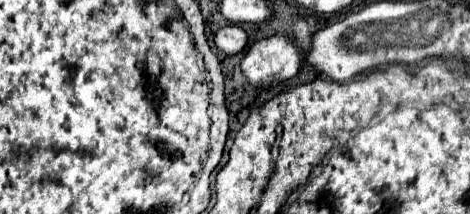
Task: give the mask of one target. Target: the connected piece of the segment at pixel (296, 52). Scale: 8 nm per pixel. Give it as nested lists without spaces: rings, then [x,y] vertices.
[[[276,34],[258,40],[250,46],[242,58],[242,72],[250,84],[258,88],[268,88],[282,80],[298,76],[304,64],[306,52],[294,44],[290,36]]]

